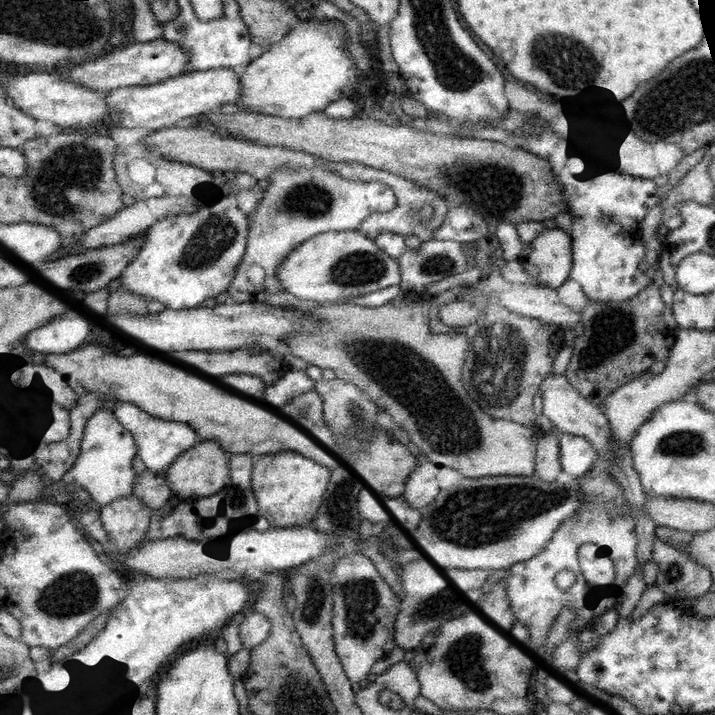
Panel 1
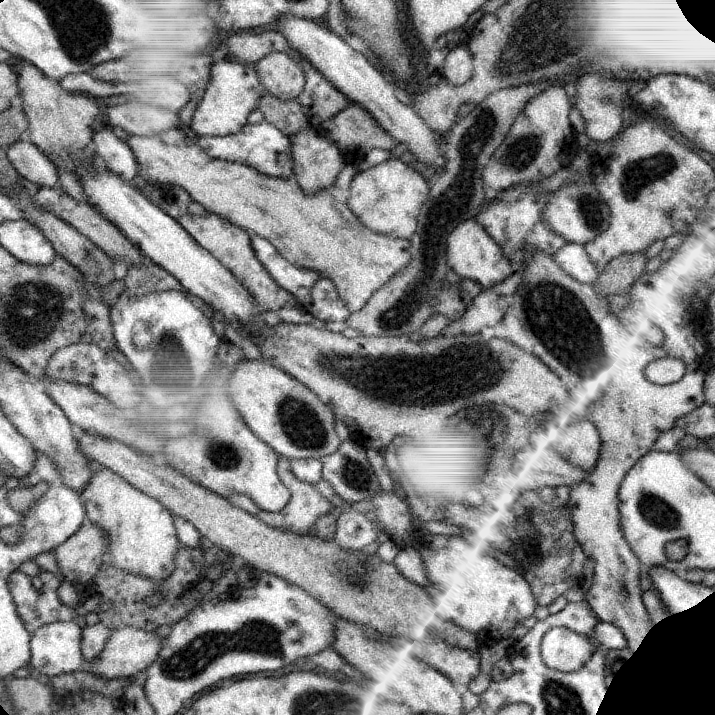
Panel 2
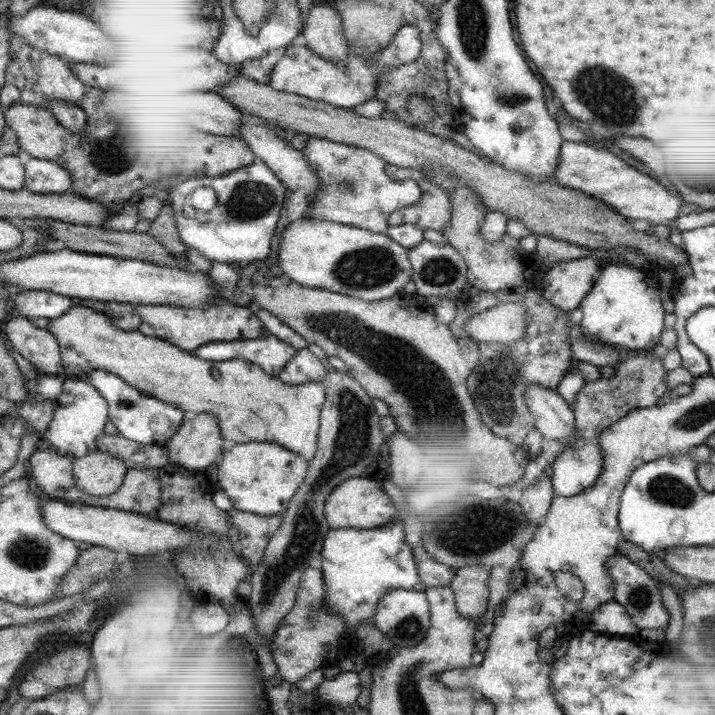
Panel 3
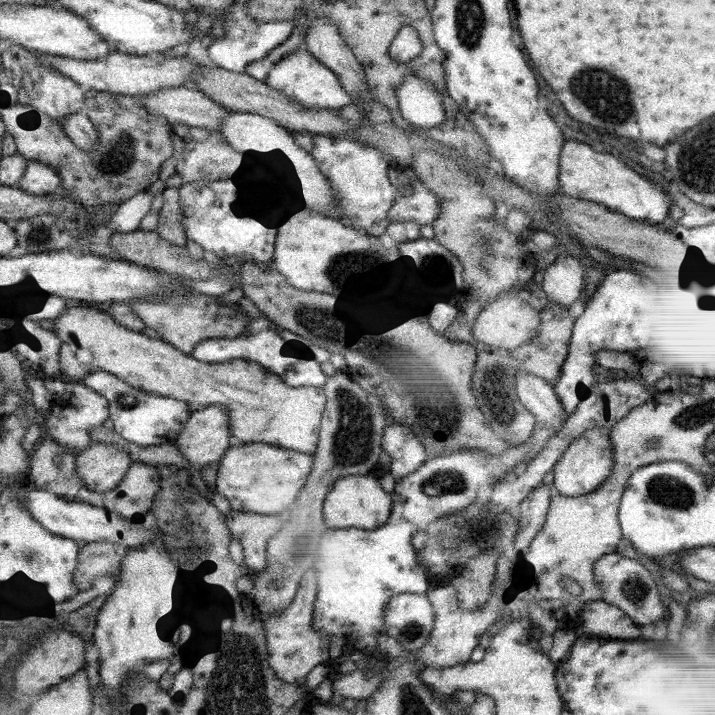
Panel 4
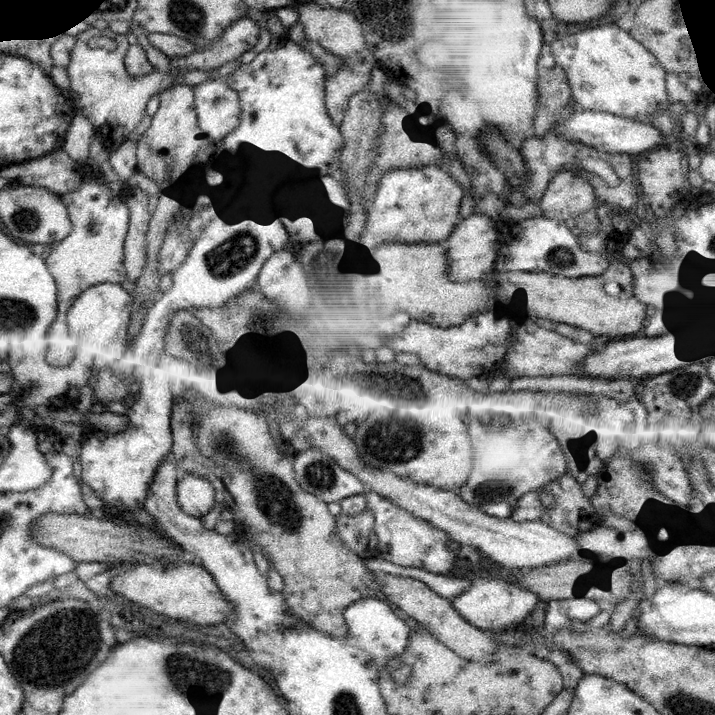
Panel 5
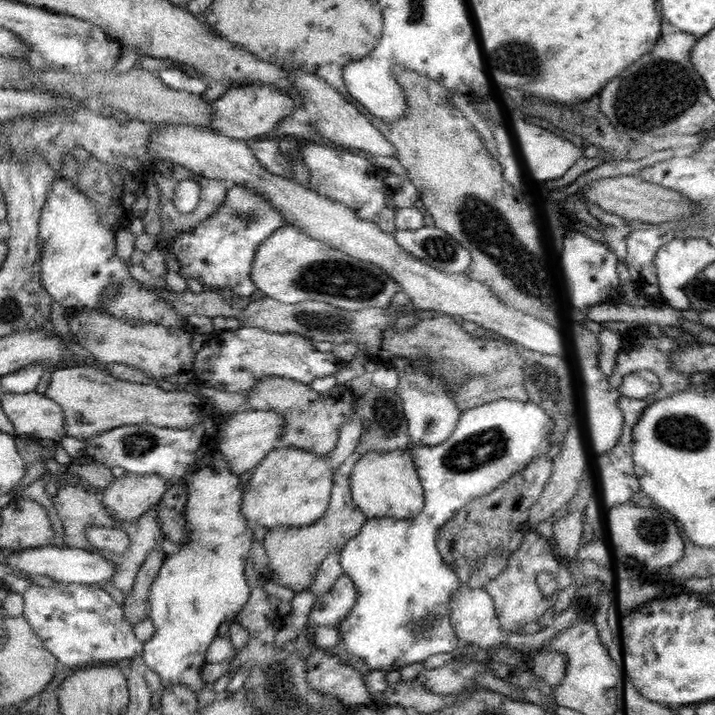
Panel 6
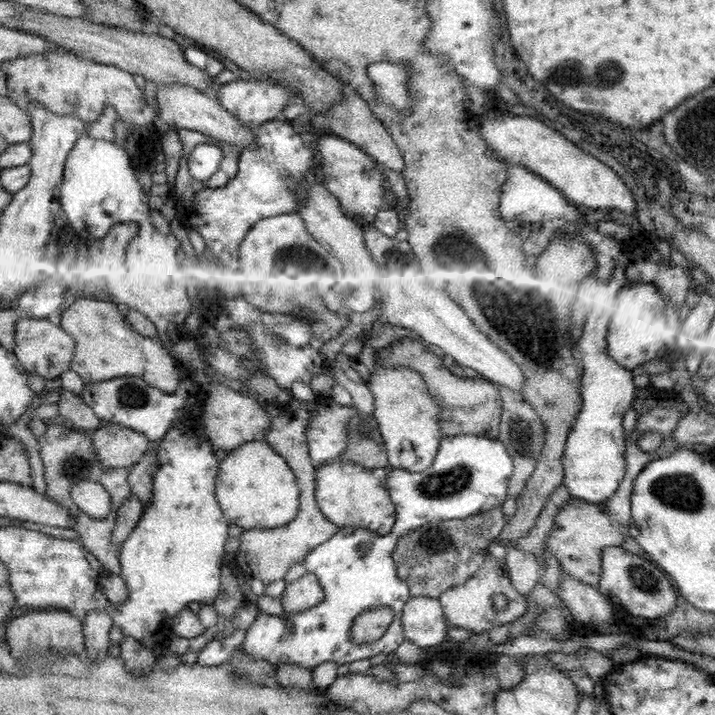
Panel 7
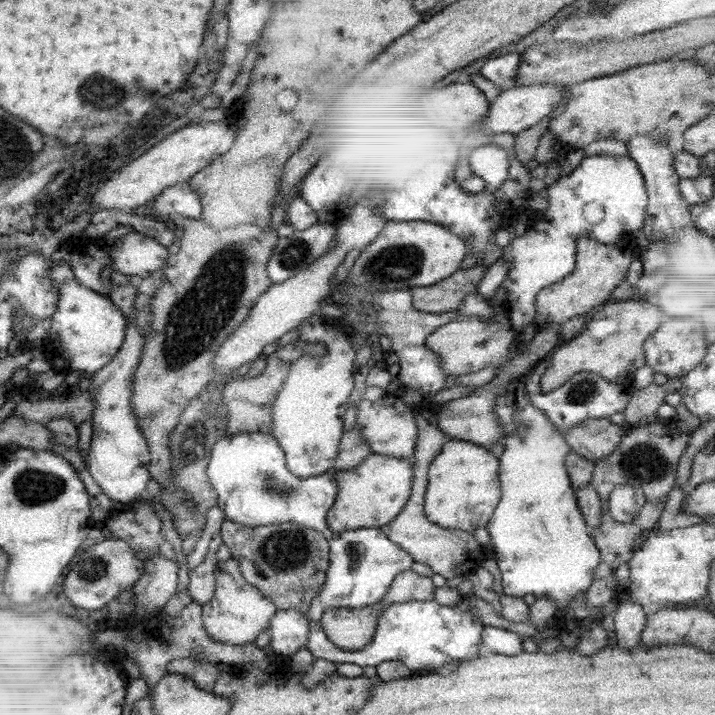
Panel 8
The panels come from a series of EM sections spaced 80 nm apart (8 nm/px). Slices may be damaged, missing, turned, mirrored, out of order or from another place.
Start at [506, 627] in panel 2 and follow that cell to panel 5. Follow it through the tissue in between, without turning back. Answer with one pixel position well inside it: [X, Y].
[282, 135]

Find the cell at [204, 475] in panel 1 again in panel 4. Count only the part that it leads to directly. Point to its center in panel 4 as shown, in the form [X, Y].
[208, 435]

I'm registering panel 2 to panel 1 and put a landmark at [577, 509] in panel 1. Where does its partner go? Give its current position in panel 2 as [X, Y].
[616, 399]

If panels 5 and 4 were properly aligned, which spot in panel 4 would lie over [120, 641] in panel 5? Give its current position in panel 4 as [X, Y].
[662, 147]

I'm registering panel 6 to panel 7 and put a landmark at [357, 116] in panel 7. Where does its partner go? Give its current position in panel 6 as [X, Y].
[340, 119]

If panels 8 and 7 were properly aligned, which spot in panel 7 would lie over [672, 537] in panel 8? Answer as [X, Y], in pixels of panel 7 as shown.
[48, 538]

